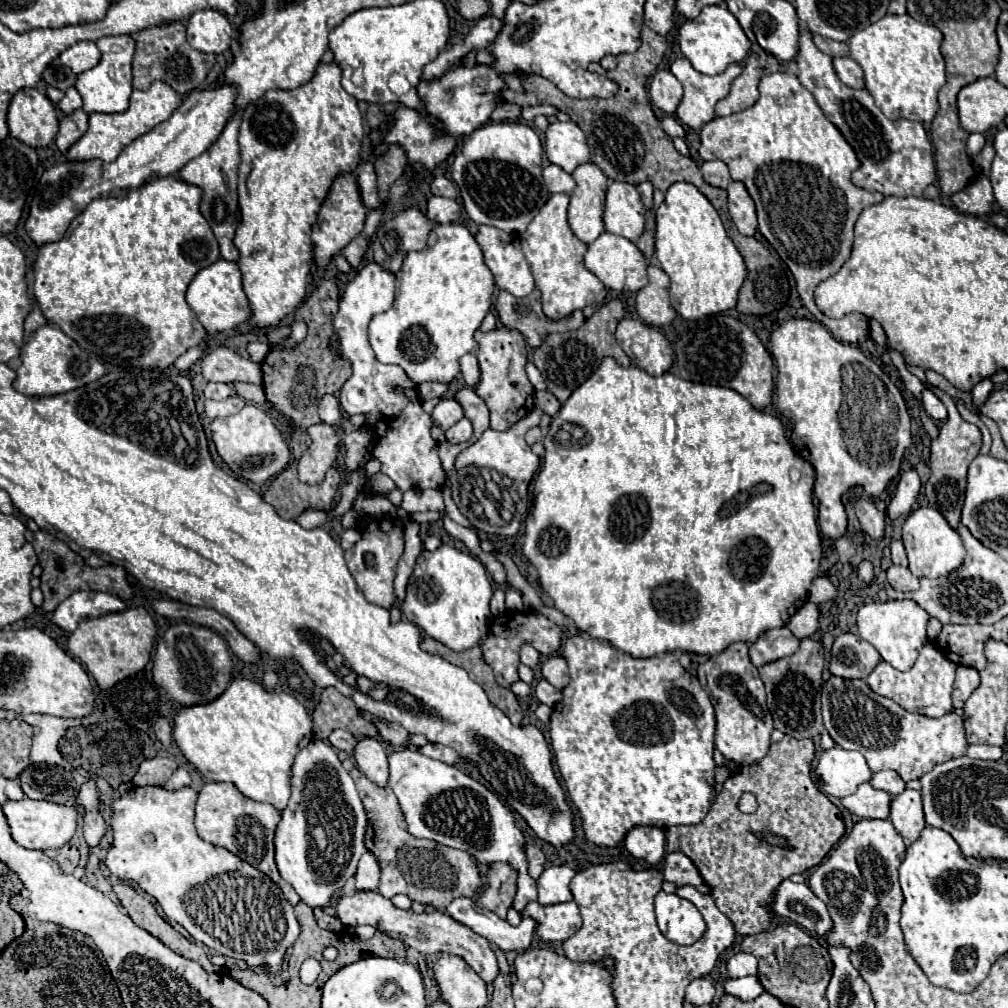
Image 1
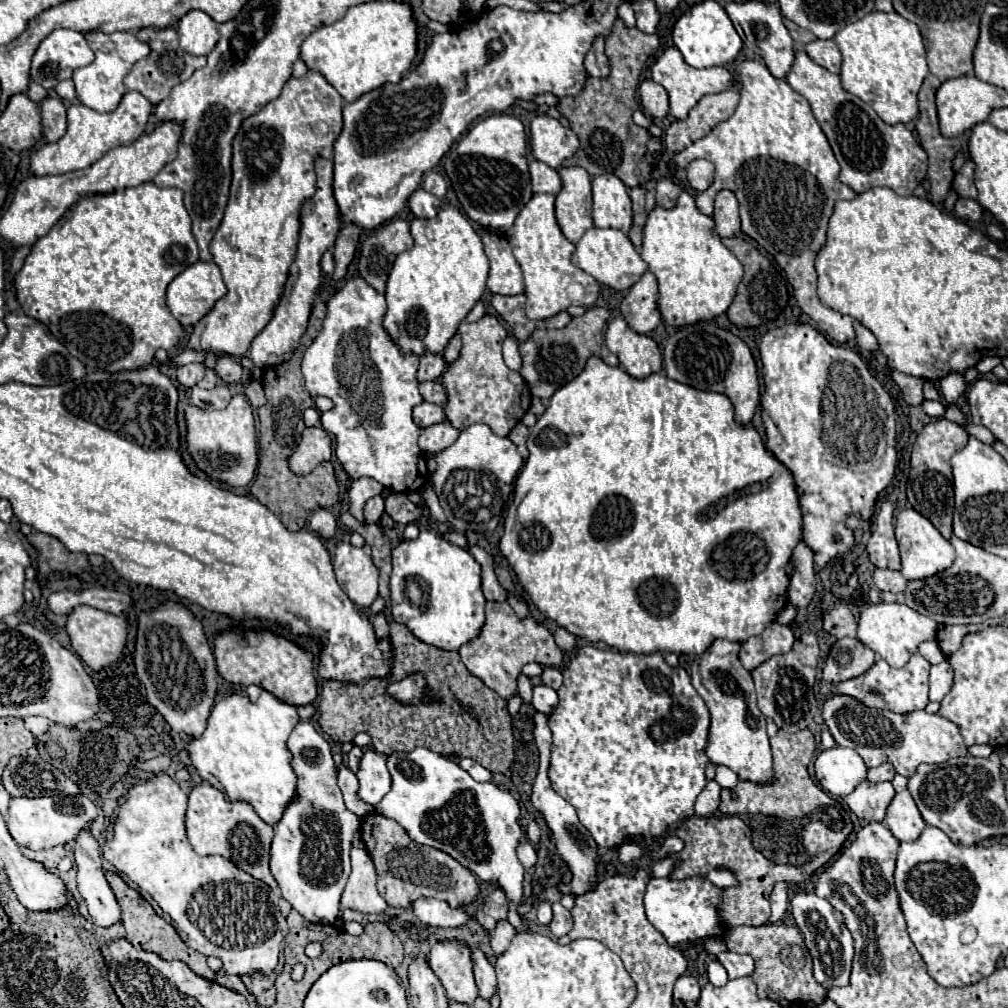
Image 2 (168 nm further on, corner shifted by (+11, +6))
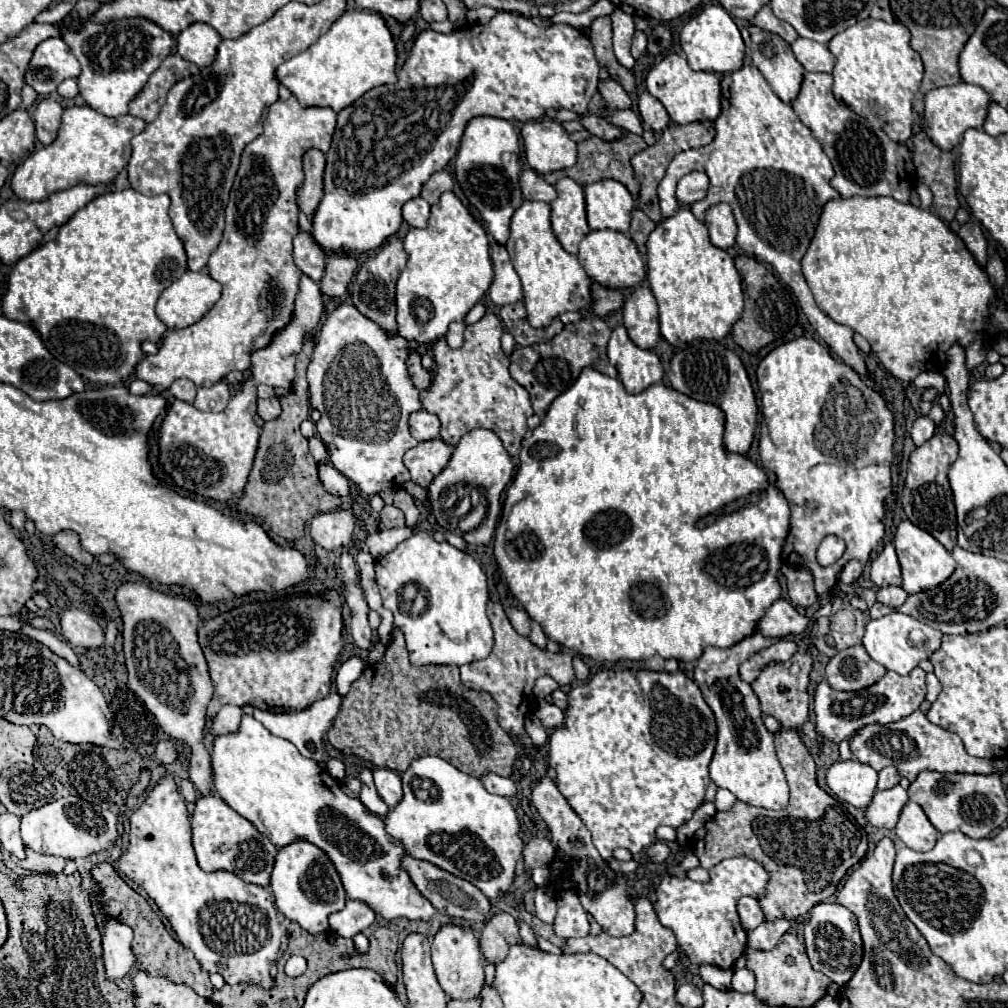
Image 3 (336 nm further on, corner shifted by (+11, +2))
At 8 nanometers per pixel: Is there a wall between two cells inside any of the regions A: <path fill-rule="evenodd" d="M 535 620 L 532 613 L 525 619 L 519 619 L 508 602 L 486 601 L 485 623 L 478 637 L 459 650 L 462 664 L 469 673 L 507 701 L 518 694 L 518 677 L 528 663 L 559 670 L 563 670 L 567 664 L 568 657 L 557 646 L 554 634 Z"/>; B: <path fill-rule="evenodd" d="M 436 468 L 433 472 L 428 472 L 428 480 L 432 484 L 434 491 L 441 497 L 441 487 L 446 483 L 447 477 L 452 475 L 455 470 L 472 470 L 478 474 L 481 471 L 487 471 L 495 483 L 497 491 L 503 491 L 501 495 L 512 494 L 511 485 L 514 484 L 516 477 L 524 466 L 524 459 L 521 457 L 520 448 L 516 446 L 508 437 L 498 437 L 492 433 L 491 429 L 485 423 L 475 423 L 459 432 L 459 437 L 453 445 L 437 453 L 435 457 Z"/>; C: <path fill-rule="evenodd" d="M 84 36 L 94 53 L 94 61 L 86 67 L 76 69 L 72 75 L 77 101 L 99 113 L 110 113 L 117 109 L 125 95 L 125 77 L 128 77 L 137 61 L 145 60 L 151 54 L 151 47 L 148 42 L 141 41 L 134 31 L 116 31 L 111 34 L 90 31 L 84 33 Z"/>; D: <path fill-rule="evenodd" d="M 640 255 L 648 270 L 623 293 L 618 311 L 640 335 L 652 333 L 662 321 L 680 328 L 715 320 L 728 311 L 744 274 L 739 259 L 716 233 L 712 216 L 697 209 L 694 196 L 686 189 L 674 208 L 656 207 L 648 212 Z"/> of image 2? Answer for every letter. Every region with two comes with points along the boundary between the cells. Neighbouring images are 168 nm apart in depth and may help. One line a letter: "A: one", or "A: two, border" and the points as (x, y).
A: one
B: one
C: one
D: two, border (647, 270), (656, 279), (658, 289), (657, 307), (662, 320)

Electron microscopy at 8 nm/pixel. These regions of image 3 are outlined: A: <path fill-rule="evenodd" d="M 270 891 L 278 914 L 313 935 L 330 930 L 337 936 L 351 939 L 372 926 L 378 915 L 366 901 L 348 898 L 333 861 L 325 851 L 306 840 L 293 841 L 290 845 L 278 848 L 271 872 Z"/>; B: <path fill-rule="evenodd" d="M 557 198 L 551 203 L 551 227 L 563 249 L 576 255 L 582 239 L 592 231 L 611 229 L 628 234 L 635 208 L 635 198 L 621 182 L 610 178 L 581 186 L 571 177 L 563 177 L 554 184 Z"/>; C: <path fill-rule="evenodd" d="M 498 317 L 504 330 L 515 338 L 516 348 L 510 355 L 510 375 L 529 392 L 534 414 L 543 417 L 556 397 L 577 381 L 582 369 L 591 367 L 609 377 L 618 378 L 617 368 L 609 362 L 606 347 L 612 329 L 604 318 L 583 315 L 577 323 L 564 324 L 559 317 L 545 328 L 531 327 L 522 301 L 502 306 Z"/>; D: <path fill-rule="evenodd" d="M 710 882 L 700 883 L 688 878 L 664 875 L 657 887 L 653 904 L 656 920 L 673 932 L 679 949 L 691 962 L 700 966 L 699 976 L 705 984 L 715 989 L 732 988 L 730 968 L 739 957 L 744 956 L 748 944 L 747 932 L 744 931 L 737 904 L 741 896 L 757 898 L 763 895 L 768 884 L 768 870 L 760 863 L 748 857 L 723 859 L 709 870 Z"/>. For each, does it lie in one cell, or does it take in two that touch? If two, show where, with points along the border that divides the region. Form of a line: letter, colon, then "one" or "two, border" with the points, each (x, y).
A: two, border (348, 898), (345, 904), (327, 919), (330, 929)
B: two, border (584, 186), (586, 221), (592, 229)
C: two, border (565, 324), (559, 332), (544, 342), (517, 345)
D: two, border (700, 966), (704, 963), (709, 963), (729, 970)

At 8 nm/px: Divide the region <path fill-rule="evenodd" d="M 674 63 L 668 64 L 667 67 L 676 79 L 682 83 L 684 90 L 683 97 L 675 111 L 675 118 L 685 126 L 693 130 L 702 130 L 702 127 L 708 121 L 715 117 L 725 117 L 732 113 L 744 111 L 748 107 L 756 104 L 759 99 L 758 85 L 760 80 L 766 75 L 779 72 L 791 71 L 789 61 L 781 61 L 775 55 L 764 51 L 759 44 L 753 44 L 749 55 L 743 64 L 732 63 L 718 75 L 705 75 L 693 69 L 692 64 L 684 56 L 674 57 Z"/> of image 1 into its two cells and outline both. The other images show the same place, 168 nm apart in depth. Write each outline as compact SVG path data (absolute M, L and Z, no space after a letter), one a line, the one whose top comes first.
M753 44L749 55L743 61L743 71L734 79L728 96L716 104L716 116L725 117L744 111L759 99L758 85L766 75L791 71L789 61L781 61L775 55L764 51L759 44Z
M684 56L674 57L674 63L668 64L667 67L672 74L675 75L676 79L682 83L684 90L683 97L678 104L678 108L675 111L675 118L685 126L685 128L690 128L693 130L702 130L702 127L708 121L715 119L716 116L716 104L720 100L726 98L731 91L731 85L736 79L740 76L743 71L743 64L741 63L732 63L718 75L705 75L693 69L692 64L688 59L685 59Z

